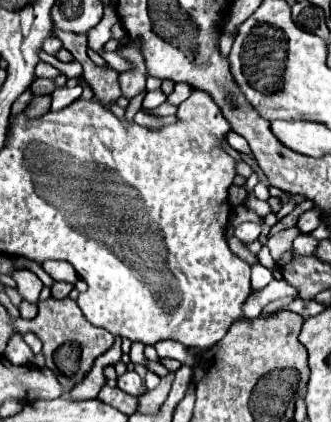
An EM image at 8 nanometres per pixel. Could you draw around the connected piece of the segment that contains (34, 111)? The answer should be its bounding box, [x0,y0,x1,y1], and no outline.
[25,96,51,118]

